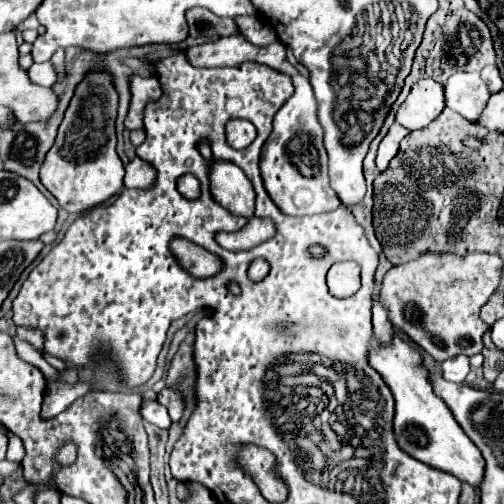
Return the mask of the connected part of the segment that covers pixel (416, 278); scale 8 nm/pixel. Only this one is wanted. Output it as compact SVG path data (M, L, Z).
M424 252L416 260L392 266L378 290L390 322L408 334L408 338L428 352L434 360L444 362L458 354L482 352L482 334L488 326L480 320L480 308L498 288L502 260L496 254L472 252L458 256L454 252Z

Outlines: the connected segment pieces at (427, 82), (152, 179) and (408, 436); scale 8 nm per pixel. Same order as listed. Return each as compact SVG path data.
M422 78L396 110L396 122L408 130L418 130L428 126L444 106L444 88L432 78Z
M134 156L130 164L126 166L126 176L124 176L124 186L126 188L140 188L140 190L150 190L156 184L156 170L152 164L146 160Z
M394 334L390 344L376 344L376 342L370 344L368 364L382 376L382 380L392 390L392 396L396 402L396 414L394 414L396 444L402 450L406 450L408 456L432 468L450 472L458 480L478 488L484 474L484 458L480 450L472 444L472 440L468 440L460 424L454 420L444 400L434 394L432 384L426 376L422 352L410 342L404 342L400 334Z

